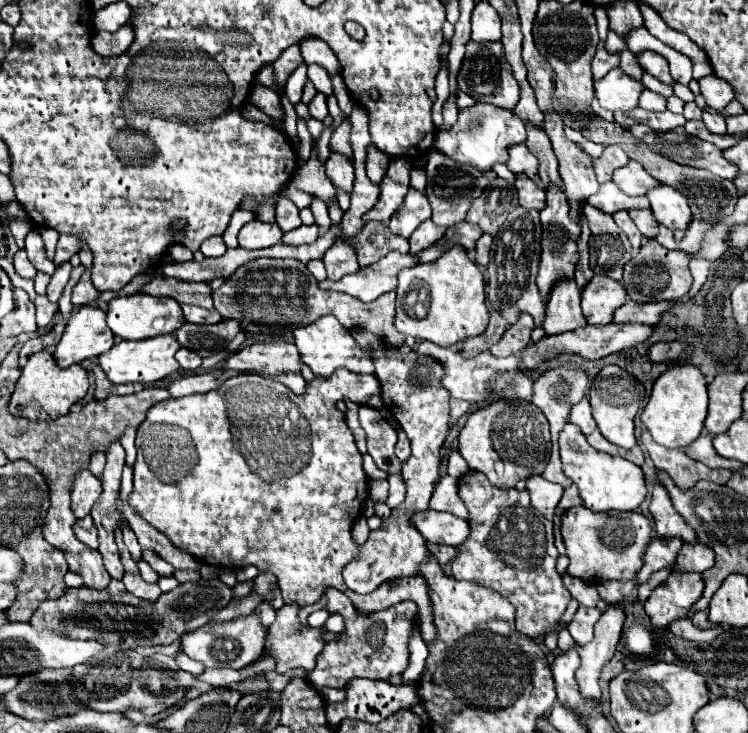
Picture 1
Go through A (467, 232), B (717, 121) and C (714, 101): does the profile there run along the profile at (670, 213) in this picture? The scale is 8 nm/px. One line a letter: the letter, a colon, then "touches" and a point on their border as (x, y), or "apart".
A: apart
B: apart
C: apart

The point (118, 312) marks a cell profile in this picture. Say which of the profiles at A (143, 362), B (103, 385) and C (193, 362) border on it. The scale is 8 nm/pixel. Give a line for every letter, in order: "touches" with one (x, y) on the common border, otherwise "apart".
A: touches (144, 338)
B: apart
C: apart

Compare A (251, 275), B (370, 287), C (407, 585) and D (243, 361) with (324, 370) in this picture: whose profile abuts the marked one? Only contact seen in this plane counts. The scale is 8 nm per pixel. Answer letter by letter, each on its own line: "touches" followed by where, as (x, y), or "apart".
A: touches (320, 318)
B: apart
C: touches (347, 370)
D: touches (298, 351)

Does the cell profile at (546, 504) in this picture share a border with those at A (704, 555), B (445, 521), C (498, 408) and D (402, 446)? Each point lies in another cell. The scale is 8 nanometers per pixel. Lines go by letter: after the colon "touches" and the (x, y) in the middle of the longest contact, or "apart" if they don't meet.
A: apart
B: apart
C: touches (533, 475)
D: apart

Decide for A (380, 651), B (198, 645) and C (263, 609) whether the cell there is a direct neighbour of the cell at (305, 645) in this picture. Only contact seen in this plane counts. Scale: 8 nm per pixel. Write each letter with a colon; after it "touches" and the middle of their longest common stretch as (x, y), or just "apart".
A: touches (317, 655)
B: touches (265, 638)
C: touches (274, 618)

